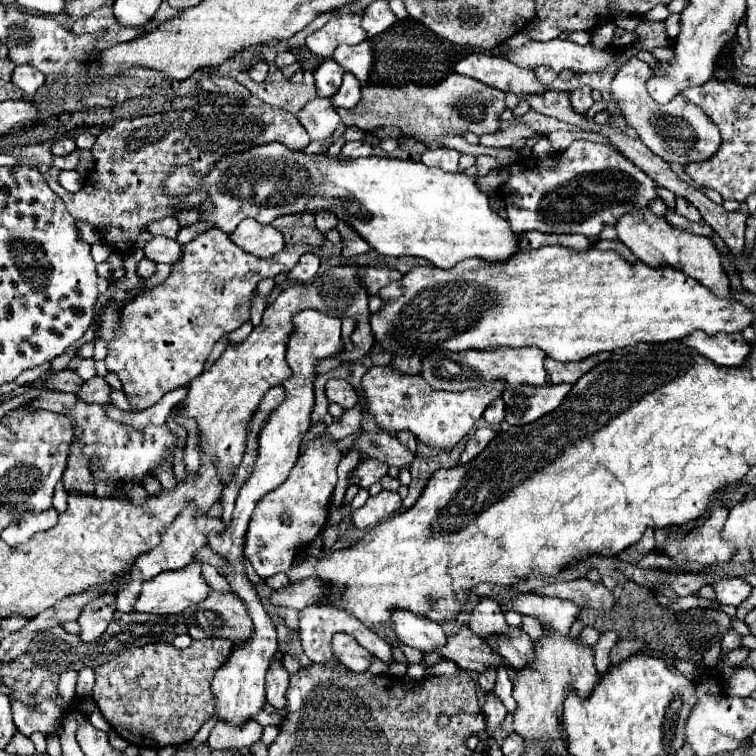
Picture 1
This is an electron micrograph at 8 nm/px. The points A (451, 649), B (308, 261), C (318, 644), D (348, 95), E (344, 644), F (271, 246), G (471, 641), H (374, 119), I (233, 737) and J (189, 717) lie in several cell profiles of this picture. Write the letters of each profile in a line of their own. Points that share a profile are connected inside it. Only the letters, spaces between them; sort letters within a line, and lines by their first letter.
A G
B
C
D
E
F
H
I
J

